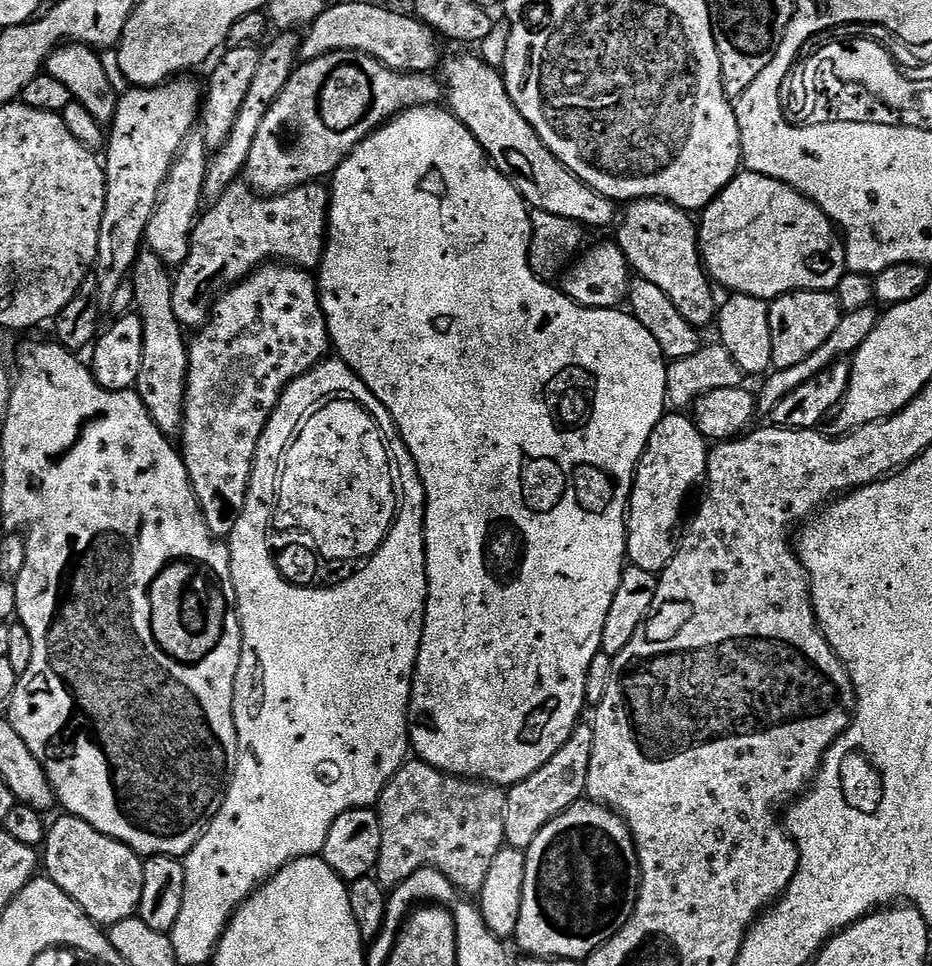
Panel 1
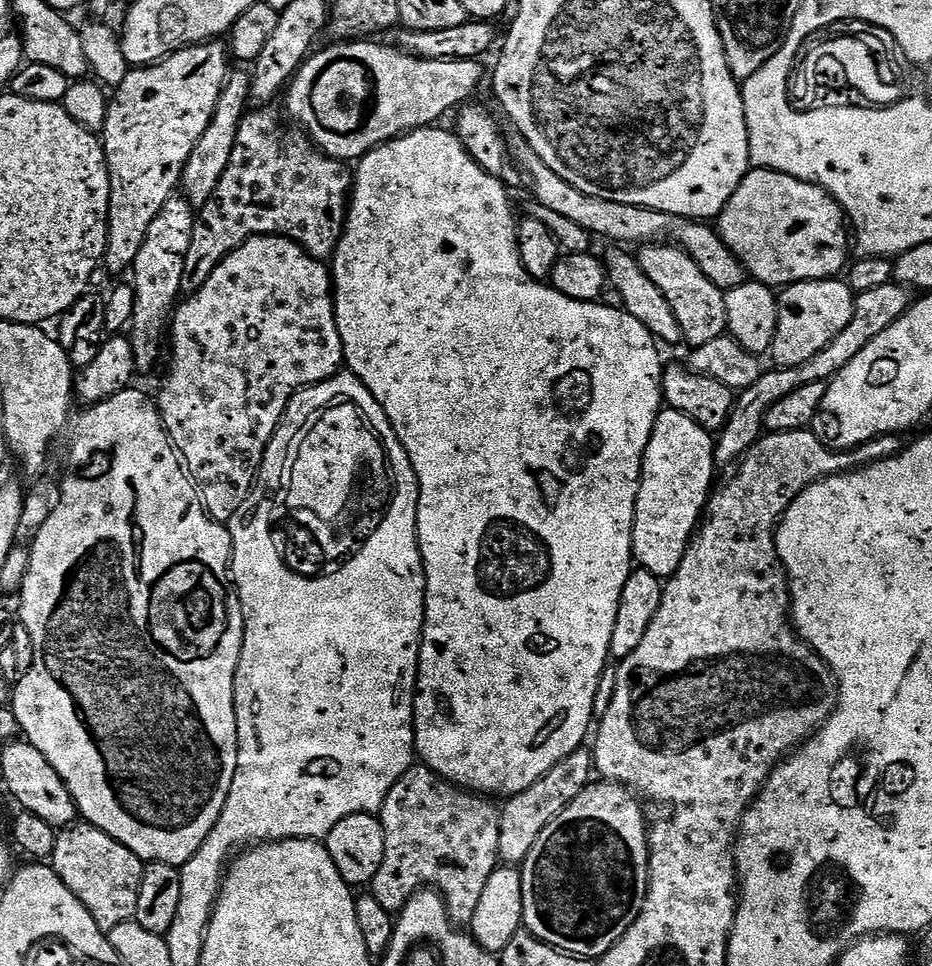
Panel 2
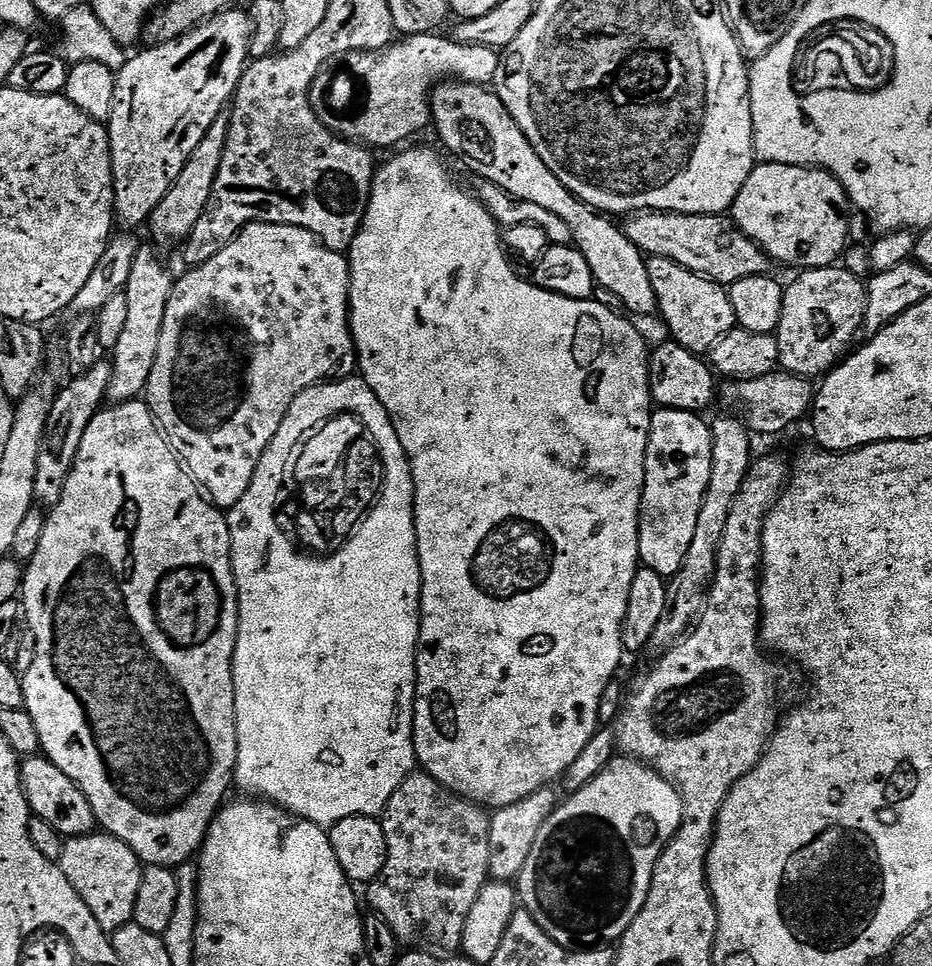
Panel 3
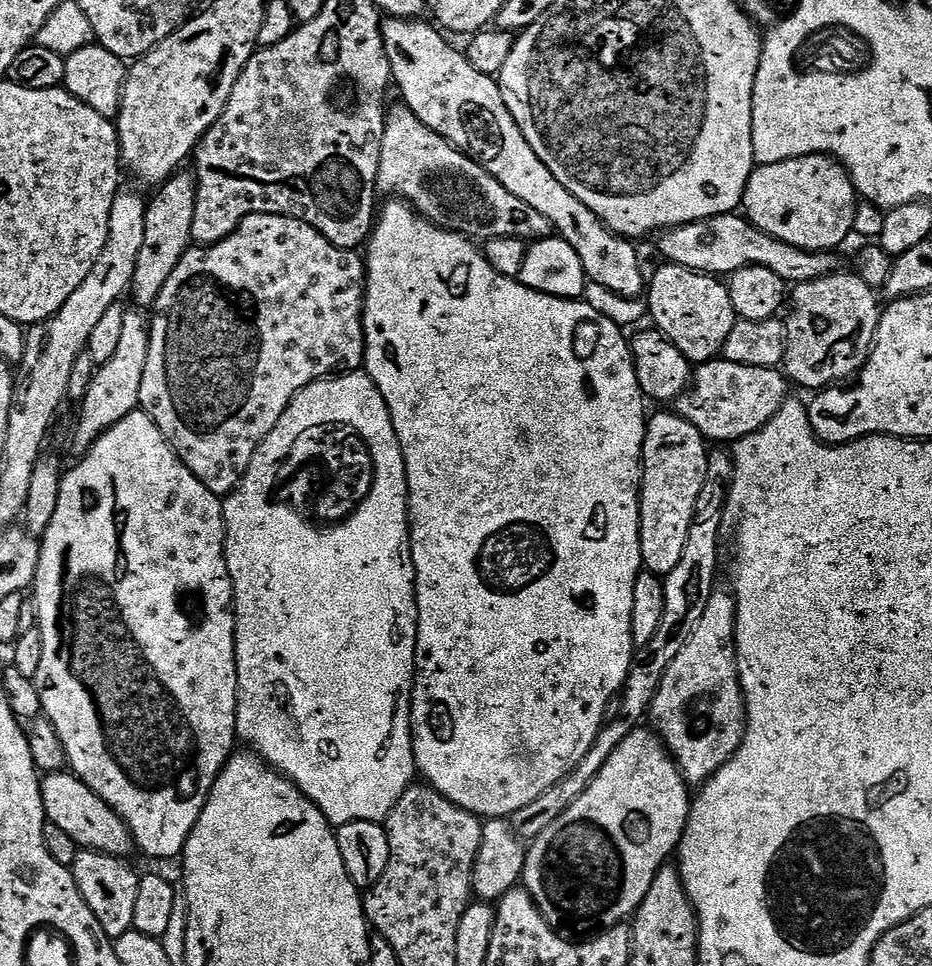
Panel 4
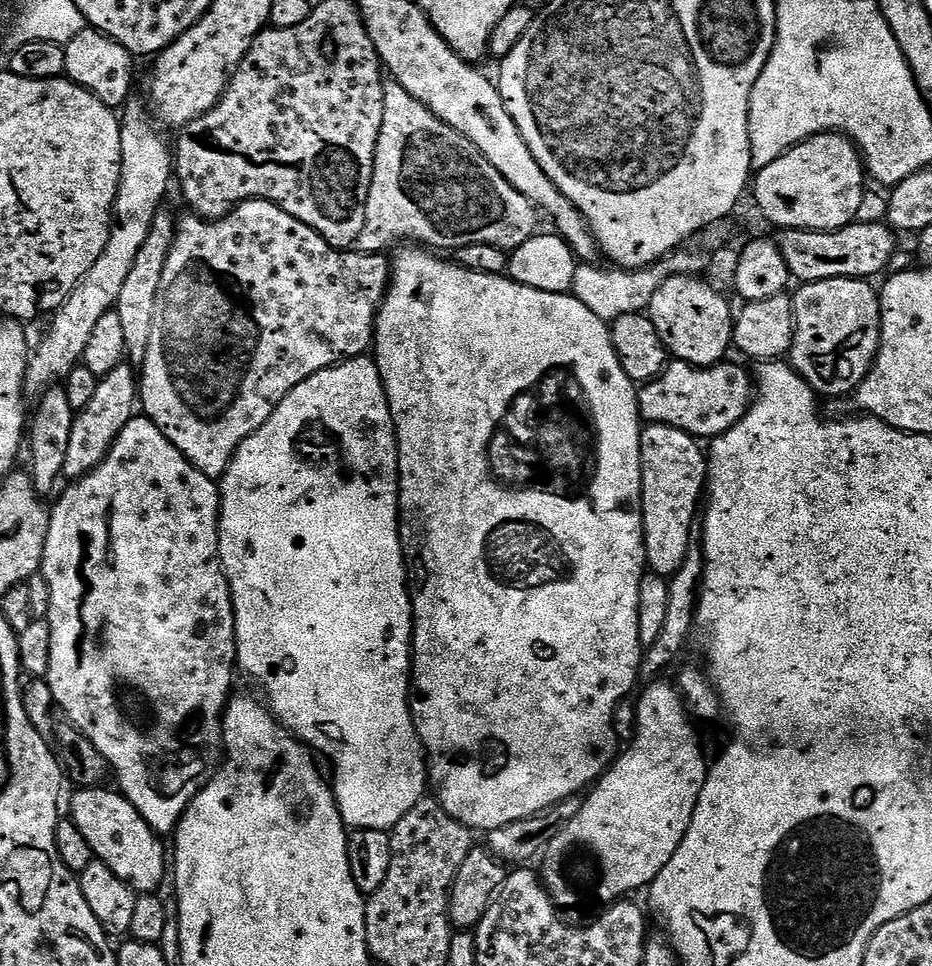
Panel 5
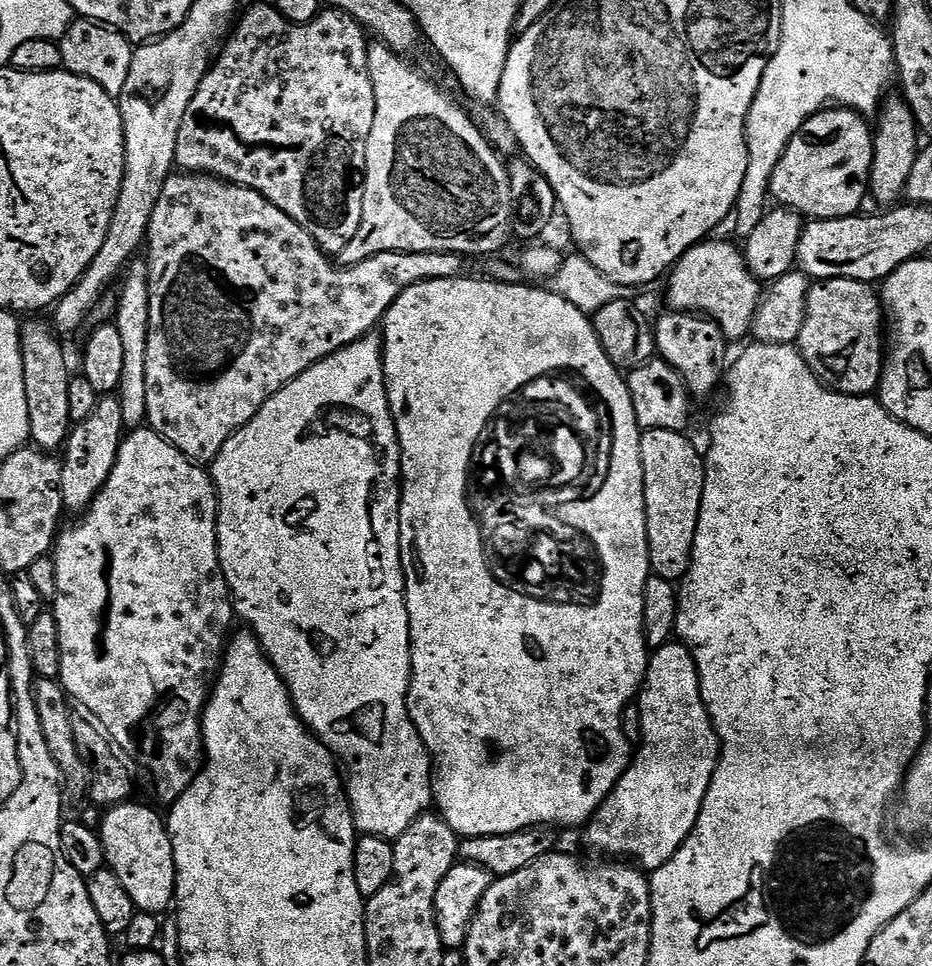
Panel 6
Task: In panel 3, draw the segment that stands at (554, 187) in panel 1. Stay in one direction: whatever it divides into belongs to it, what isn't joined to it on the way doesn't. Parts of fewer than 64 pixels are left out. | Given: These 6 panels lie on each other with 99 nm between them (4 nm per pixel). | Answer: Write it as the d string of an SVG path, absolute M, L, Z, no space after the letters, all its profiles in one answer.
M637 212L626 224L630 242L638 246L645 257L670 258L686 270L713 280L716 284L730 286L742 278L767 276L774 262L751 238L742 234L736 223L727 215L682 214L681 212Z

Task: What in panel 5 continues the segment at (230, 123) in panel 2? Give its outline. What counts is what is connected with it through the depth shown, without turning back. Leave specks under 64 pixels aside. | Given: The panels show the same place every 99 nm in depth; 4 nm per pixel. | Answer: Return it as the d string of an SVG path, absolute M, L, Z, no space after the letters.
M161 210L150 226L150 234L146 234L146 242L138 249L134 258L134 266L130 275L122 285L118 294L115 311L122 325L126 342L126 360L133 366L143 365L146 350L150 346L150 333L154 326L154 305L158 303L158 285L162 283L162 270L166 268L166 258L170 254L170 246L176 237L177 217L171 216L168 210Z

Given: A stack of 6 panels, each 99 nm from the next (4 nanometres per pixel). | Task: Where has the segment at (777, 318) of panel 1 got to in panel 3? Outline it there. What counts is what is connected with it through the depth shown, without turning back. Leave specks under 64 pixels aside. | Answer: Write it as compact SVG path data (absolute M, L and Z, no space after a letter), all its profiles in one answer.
M840 267L809 268L785 287L782 318L774 333L783 371L805 378L823 377L857 343L856 335L861 335L864 326L868 289L863 279Z

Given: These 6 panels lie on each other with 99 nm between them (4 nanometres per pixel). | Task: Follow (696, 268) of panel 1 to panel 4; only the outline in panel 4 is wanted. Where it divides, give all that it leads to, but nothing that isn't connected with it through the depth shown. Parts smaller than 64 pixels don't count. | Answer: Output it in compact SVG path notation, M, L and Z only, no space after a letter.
M661 263L656 273L651 273L646 284L646 312L654 323L655 331L660 332L693 365L704 364L715 360L730 338L738 319L734 302L730 302L727 283L705 272L695 272L677 264Z

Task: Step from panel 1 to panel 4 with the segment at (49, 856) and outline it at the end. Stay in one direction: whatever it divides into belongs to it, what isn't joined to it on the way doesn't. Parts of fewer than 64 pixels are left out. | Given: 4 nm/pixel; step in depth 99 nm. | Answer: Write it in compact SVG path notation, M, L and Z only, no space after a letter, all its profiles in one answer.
M77 851L72 863L72 877L94 918L98 918L98 926L106 930L106 934L115 941L122 934L133 931L134 905L138 899L138 882L141 878L139 871L128 865L127 859L111 856L105 852Z

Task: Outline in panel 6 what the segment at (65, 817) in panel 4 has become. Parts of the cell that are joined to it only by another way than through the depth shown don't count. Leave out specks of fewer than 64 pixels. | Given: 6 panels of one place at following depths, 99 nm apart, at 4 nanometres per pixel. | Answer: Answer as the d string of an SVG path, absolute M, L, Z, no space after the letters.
M125 802L103 813L98 835L104 847L104 863L122 882L137 910L164 914L176 899L176 863L174 846L163 815L144 804Z

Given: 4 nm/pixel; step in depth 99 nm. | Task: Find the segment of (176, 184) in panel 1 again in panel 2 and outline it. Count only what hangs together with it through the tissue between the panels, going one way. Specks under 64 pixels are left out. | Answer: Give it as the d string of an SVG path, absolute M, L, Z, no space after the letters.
M173 194L166 206L158 210L154 222L150 222L142 250L138 250L138 258L134 258L132 263L130 283L136 290L136 301L130 339L137 373L144 374L155 366L160 343L163 340L165 343L170 317L182 296L182 266L186 266L186 254L190 254L190 238L194 238L197 215L197 209L192 207L188 199L182 194Z

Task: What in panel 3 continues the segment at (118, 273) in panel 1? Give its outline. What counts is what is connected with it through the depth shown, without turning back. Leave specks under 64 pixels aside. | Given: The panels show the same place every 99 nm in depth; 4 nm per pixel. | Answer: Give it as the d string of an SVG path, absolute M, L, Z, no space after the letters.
M235 7L228 9L226 12L220 12L216 16L211 16L209 20L204 21L197 28L191 28L186 35L180 36L176 40L171 40L165 44L152 44L148 46L145 52L140 52L137 56L129 55L125 59L124 65L116 73L112 116L106 122L110 154L112 155L112 185L116 195L116 215L114 220L119 227L120 224L124 227L121 229L136 230L132 228L140 228L143 224L145 227L151 221L152 211L158 206L158 202L162 202L162 198L166 198L166 194L170 190L170 186L174 186L178 174L182 174L182 166L186 166L188 156L194 154L194 146L198 146L198 142L202 142L202 134L206 134L206 130L210 130L210 122L214 122L229 107L232 97L236 95L236 87L242 78L244 69L250 63L248 47L250 46L251 37L252 23L247 11Z

